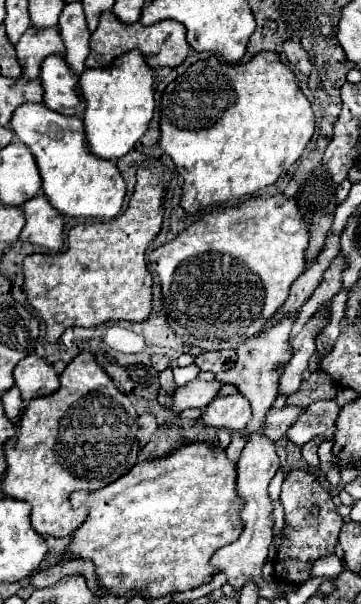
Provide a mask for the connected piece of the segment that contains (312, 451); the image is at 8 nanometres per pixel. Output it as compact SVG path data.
M316 436L314 440L310 440L302 446L302 458L310 468L318 468L318 464L320 464L318 462L318 444L324 440L326 440L326 436Z

